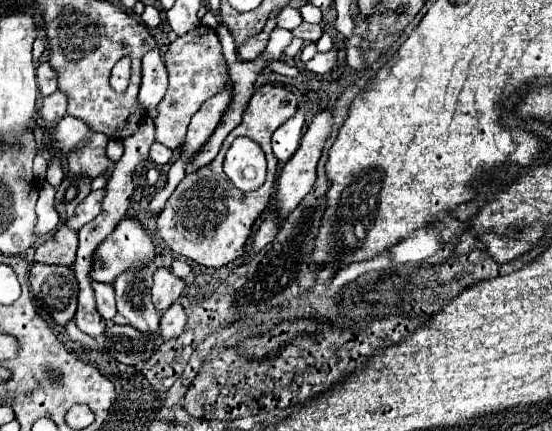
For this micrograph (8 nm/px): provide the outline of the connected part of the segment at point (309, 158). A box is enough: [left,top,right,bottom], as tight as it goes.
[274,109,334,221]

